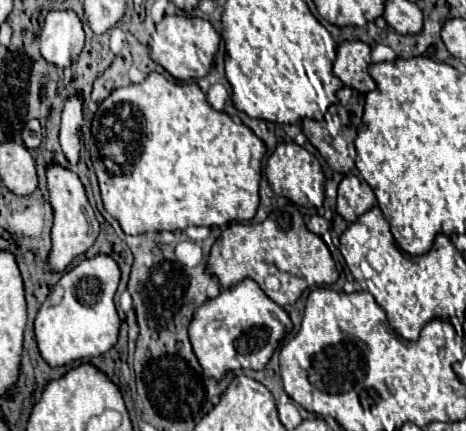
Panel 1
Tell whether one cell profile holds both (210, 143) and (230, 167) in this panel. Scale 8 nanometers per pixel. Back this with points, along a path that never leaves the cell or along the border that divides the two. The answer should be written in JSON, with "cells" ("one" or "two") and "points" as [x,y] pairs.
{"cells":"one","points":[[223,157]]}

